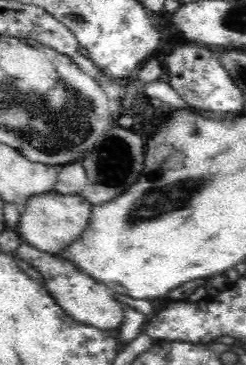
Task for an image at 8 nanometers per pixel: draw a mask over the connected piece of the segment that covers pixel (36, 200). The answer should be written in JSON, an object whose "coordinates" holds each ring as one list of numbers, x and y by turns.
{"coordinates":[[52,190,32,196,26,200,26,208,20,212,18,234,22,240,39,251,51,254,62,252,82,236,84,228,88,228,88,222,92,218,92,206,81,194,63,195]]}

